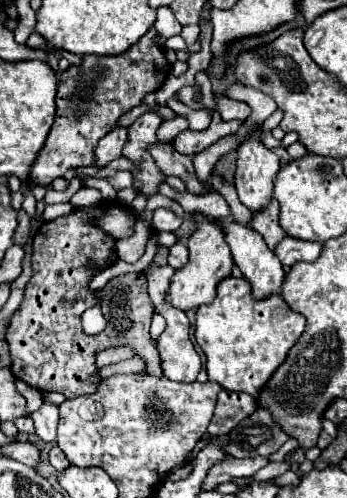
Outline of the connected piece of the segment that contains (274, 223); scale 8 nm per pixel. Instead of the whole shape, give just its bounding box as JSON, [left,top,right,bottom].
[250,200,286,250]

